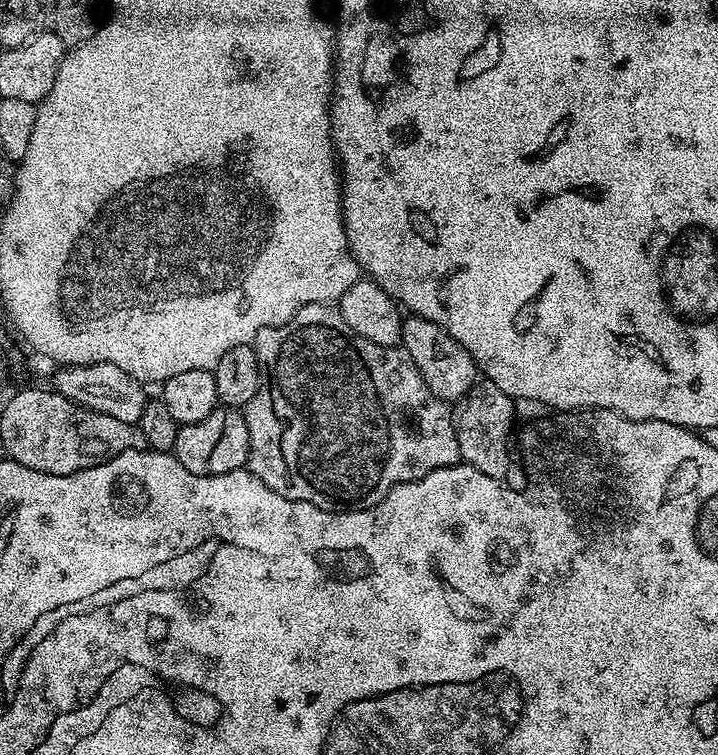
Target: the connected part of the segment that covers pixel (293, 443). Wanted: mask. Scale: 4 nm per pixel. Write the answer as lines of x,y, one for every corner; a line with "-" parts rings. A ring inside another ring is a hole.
332,304
302,306
292,315
288,323
280,324
276,328
258,330
254,347
258,354
260,385
258,394
254,394
248,407
243,409
244,420
248,424
250,434
246,468
262,482
266,482
270,490
291,500
310,502
327,512
352,512
356,508
374,506
396,484
409,484
412,480
422,479
427,472
433,472
435,468
445,468
451,464
461,463
456,423
452,420
449,405
439,400
430,390
430,386
426,386
414,358
410,358
410,354
405,352
403,347
378,346
378,342
370,342
354,334
354,330
346,326
339,307

